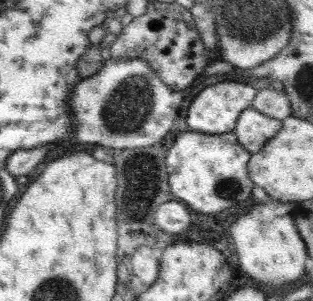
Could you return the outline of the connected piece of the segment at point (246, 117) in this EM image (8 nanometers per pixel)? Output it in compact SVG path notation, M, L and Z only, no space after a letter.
M250 106L240 113L233 133L240 146L252 155L262 151L266 141L272 138L281 126L281 120L270 118Z

